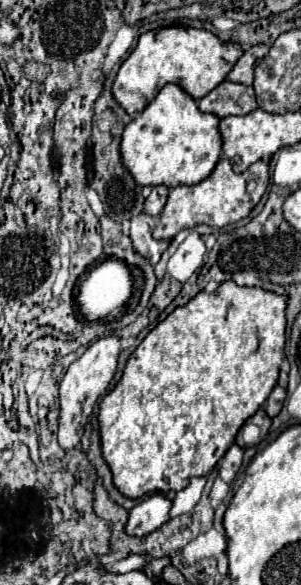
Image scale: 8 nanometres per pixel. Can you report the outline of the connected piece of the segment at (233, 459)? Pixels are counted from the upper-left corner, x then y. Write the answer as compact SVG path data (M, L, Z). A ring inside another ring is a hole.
M232 444L230 450L224 454L224 458L220 462L218 474L224 482L232 482L236 472L240 470L240 466L242 466L242 448L238 444Z

